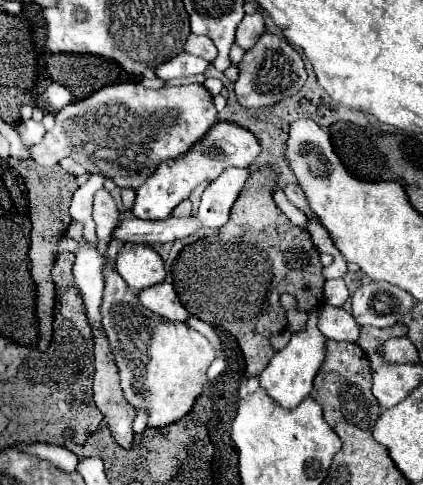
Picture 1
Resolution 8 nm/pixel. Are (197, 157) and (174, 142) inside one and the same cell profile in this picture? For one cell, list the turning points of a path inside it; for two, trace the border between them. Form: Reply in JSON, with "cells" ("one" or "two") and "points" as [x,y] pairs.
{"cells":"two","points":[[141,186],[152,176],[162,162],[181,158],[185,153],[190,152],[208,134],[214,127],[214,124],[217,124],[219,121]]}

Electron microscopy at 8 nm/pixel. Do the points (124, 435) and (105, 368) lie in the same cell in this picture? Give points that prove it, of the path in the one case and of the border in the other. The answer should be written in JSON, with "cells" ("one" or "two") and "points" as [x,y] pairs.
{"cells":"one","points":[[105,407]]}

